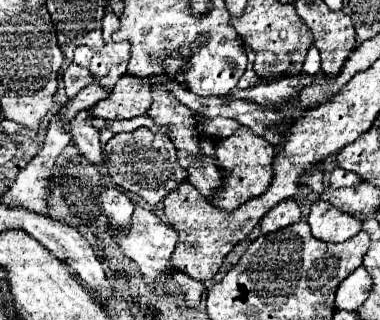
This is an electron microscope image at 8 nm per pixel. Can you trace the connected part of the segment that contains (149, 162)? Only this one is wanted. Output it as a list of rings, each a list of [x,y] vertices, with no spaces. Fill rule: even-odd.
[[[138,128],[134,132],[120,132],[104,146],[104,162],[114,184],[142,196],[150,206],[156,206],[170,190],[178,188],[184,170],[176,160],[176,148],[166,134],[156,134],[148,128]]]

